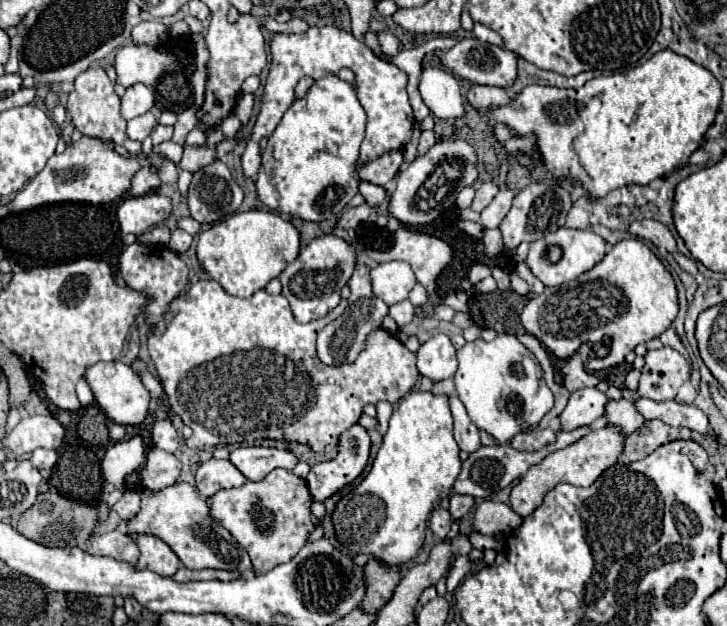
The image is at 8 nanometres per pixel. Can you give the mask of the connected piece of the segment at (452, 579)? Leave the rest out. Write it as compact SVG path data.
M465 555L457 557L455 563L453 563L453 565L449 567L449 571L447 571L447 591L449 591L449 593L455 591L455 587L459 585L459 581L465 577L467 571L469 571L469 559L467 559Z

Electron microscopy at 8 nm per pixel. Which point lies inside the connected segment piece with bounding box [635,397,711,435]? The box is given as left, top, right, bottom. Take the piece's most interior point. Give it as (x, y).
(677, 414)

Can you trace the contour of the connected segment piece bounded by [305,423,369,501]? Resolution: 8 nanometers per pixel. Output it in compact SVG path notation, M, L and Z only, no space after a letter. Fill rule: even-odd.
M355 423L349 431L341 433L339 451L335 459L323 461L311 467L305 477L307 487L317 501L325 501L343 485L357 479L369 459L369 433L365 427Z

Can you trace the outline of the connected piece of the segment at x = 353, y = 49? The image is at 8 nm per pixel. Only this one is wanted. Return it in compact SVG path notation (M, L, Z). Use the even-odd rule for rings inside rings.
M311 27L307 33L271 35L271 69L267 73L267 81L261 95L261 107L255 117L251 137L247 141L243 153L243 173L247 179L253 179L261 167L261 149L259 141L269 137L275 130L283 113L295 101L295 85L301 77L309 75L313 79L321 79L325 75L337 73L339 69L353 69L355 73L355 93L359 103L367 113L367 133L361 145L361 153L357 159L357 169L375 161L383 153L391 149L405 149L413 133L413 109L407 97L407 75L393 63L377 57L365 43L357 41L349 31L339 27Z

